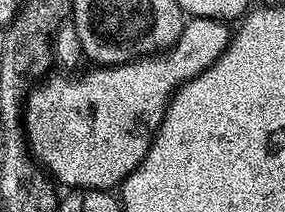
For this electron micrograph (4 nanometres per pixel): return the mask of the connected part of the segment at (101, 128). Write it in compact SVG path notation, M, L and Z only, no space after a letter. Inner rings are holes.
M191 17L183 24L176 43L163 52L155 53L153 57L142 57L123 65L90 67L87 73L62 75L66 77L47 76L39 80L27 93L24 106L24 136L34 160L59 186L67 185L65 188L70 191L110 191L121 186L123 179L136 171L142 157L148 155L148 147L164 119L170 98L185 81L190 81L216 63L216 59L228 47L231 36L231 26L225 21Z

